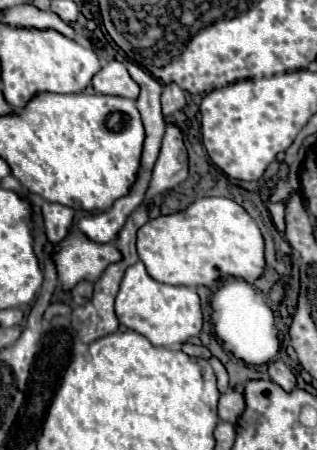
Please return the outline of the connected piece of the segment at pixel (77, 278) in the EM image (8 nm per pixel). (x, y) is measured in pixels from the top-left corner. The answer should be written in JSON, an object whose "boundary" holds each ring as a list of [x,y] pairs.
{"boundary":[[[70,228],[70,230],[68,230],[68,236],[66,236],[58,246],[46,242],[46,244],[44,244],[44,252],[52,258],[52,262],[54,262],[54,266],[56,266],[56,272],[58,272],[60,288],[62,288],[64,292],[72,290],[72,288],[74,288],[78,282],[82,282],[82,280],[96,282],[96,280],[102,276],[102,272],[106,270],[106,266],[110,266],[112,262],[118,262],[118,260],[120,260],[120,252],[116,250],[114,244],[98,244],[98,242],[86,238],[86,236],[84,236],[80,230],[76,230],[76,228]]]}

